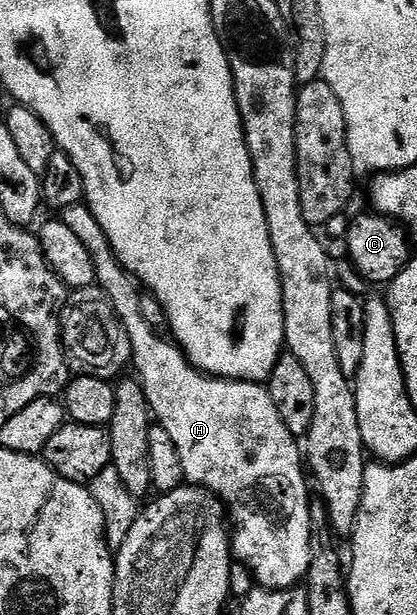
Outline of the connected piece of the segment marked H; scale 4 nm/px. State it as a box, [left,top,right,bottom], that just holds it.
[60,202,312,591]

